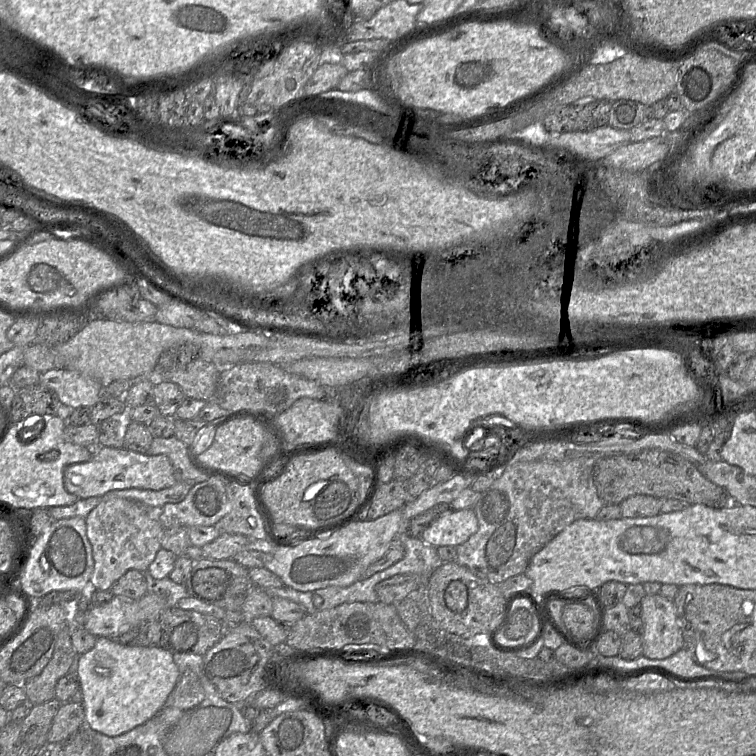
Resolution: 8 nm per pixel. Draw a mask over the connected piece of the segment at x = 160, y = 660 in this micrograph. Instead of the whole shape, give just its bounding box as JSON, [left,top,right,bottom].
[78,637,179,737]

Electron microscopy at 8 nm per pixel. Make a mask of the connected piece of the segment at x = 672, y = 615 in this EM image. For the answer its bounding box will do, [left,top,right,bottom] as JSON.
[640,594,684,658]

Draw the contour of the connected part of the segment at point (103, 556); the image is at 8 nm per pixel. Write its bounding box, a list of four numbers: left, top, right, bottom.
[86,498,164,590]

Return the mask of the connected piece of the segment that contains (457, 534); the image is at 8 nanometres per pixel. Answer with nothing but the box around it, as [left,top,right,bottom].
[420,508,478,547]

